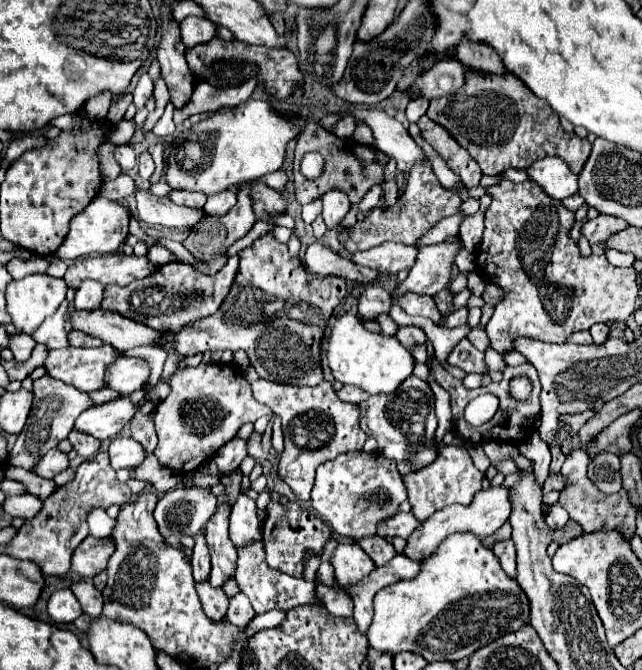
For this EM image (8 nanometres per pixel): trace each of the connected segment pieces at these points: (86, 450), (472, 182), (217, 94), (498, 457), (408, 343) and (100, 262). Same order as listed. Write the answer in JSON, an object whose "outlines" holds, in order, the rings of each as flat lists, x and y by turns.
{"outlines":[[[72,431,68,435,68,441,74,445,74,451,82,457,96,455,96,451,100,447,100,441,96,441,96,437,88,437,86,433,76,433,76,431]],[[426,115,420,117,418,127,422,131,422,137,434,147,434,151,438,151,442,155,442,159,448,163,448,167,460,175,460,179,464,181,464,185,470,187,478,187,480,183,480,167,478,163,470,157,470,153,466,149,462,149,450,135,446,129,442,129,438,123,430,121]],[[248,79,246,83,232,87,232,89,230,87,228,89,214,89,206,81,200,81,188,104,182,109,175,109,173,121,178,125,198,113,210,113,210,111,218,111,224,107,240,105,256,89,256,83,258,83,256,79]],[[491,441,484,444,483,450,490,459,491,465,494,467,504,459,513,460,520,452,518,446,514,446,510,442]],[[400,327,396,339,406,347,406,349,412,349,416,345,426,345,428,343,428,337,426,333,420,329,420,327]],[[122,251,114,253,114,255,98,255,98,257,88,257,74,261,64,279,68,283,68,287,78,289,80,283,88,277,100,283,118,283,118,285,128,285,136,279,142,279,150,273,154,273,154,265,150,265,150,261,146,257,138,257,138,255,124,255]]]}

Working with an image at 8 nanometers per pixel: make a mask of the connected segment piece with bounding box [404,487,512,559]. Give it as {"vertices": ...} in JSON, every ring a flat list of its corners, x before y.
{"vertices":[[510,487,482,489,476,493,476,497,470,505,448,505,442,511,434,513,430,519,426,519,424,525,408,537,408,545,406,545,404,553,408,553,410,559,424,559,424,557,428,557,428,553,434,553,440,547,440,541,444,541,444,537,450,537,452,533,472,531,480,539,486,539,504,525,504,521,510,517,510,513,512,513]]}

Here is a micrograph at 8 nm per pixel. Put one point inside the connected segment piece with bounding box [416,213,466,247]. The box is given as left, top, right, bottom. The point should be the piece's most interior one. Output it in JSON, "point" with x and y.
{"point":[450,226]}

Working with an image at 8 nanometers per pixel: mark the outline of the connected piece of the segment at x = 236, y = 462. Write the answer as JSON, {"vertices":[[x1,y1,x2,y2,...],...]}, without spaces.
{"vertices":[[232,439,228,441,220,451,218,455,214,457,214,461,218,461,218,469,220,473,232,473,240,467,242,459,248,455,246,451,246,441,242,439]]}

